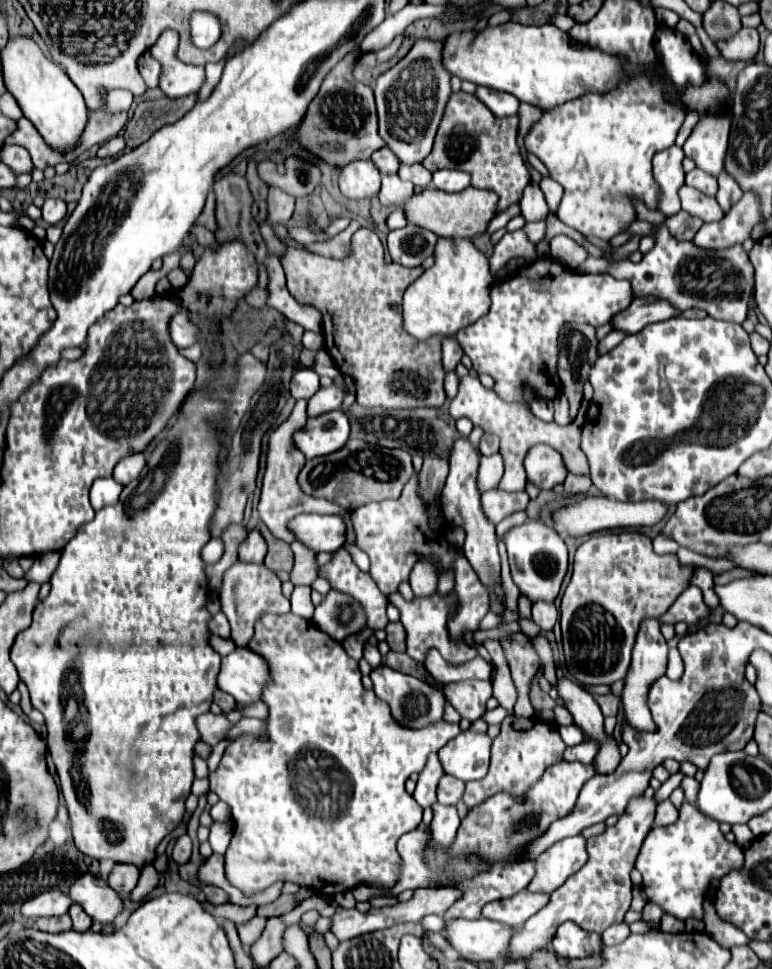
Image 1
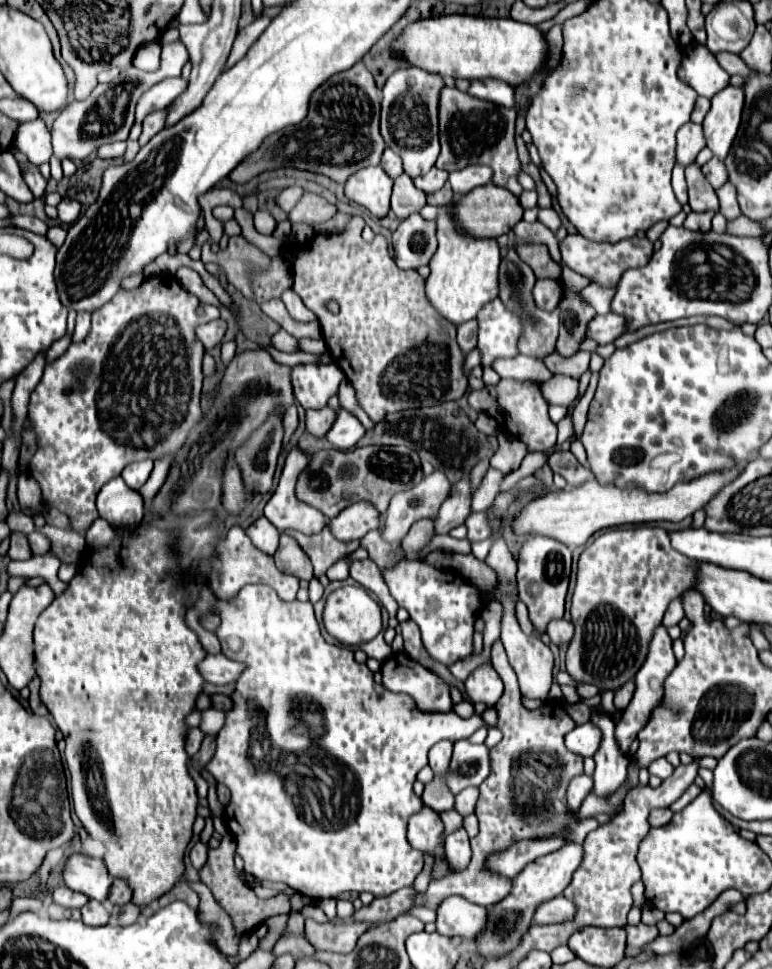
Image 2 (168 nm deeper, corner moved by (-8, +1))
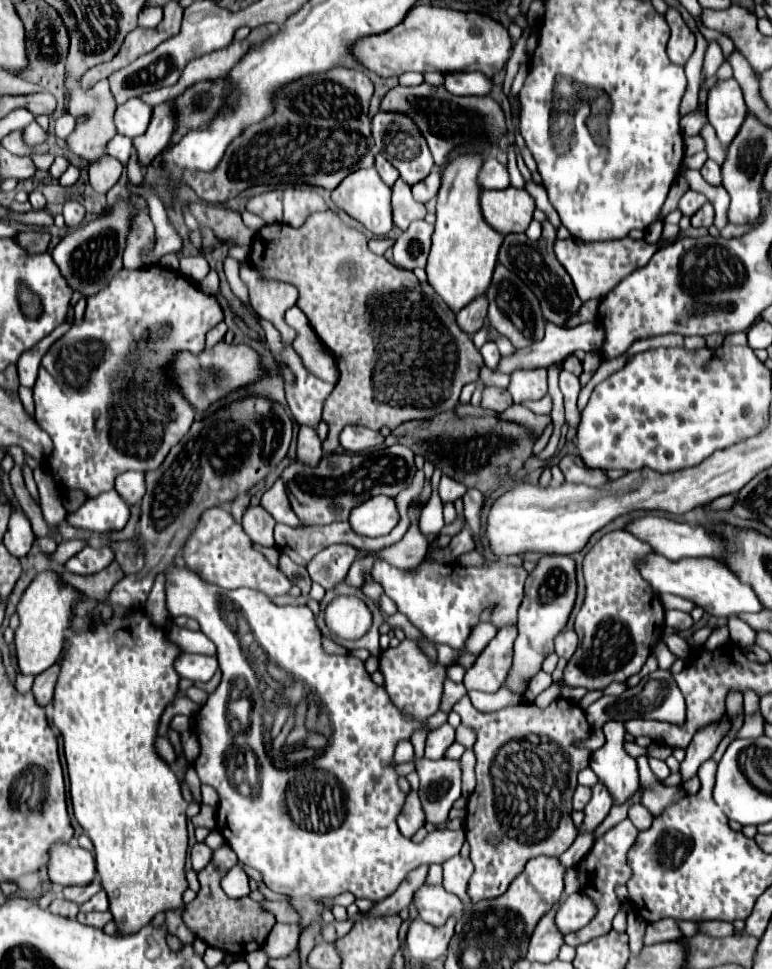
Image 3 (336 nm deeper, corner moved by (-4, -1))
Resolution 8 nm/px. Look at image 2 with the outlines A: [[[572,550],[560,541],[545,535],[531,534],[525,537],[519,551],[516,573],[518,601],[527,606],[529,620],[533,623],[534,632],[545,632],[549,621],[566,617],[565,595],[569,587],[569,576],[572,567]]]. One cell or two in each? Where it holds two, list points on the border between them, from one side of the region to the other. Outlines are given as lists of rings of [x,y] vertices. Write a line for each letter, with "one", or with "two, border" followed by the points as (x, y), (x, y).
A: one

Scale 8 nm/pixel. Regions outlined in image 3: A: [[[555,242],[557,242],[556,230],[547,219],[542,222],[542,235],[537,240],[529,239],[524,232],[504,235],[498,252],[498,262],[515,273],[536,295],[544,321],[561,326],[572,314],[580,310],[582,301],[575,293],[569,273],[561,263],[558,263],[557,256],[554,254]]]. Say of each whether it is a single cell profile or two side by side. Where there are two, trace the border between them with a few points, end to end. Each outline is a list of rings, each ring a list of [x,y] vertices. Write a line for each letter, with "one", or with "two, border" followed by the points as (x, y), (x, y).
A: one

